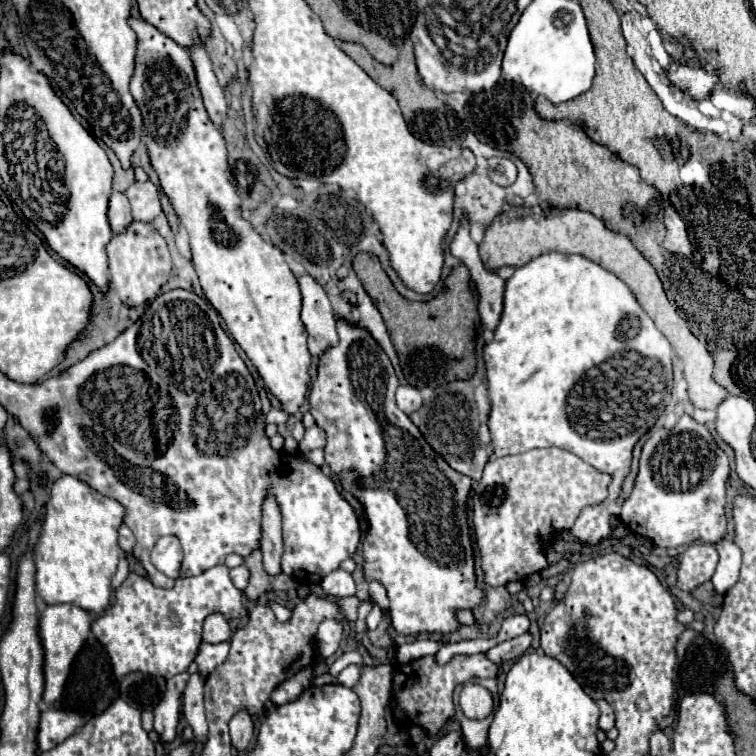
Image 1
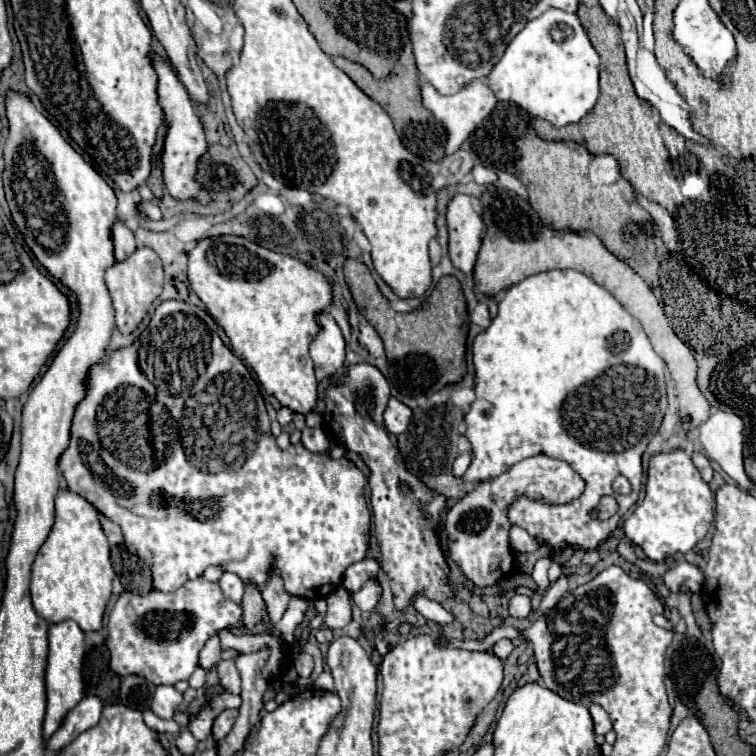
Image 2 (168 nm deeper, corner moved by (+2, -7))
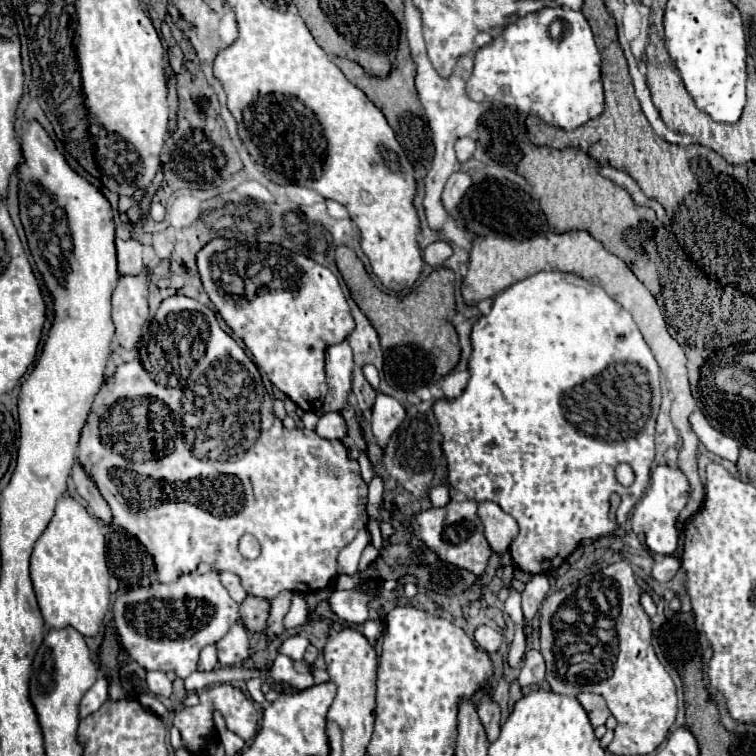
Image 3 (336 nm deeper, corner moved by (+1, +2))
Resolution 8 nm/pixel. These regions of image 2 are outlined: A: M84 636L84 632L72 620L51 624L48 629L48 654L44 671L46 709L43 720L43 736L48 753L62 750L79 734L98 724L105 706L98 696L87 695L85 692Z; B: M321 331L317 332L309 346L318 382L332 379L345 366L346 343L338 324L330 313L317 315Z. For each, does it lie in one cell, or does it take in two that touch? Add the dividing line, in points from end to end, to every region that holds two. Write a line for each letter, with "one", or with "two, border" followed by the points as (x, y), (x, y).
A: two, border (86, 694), (63, 718), (46, 743)
B: one

